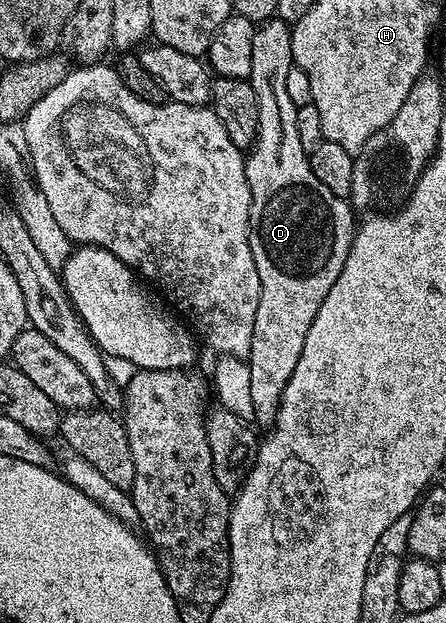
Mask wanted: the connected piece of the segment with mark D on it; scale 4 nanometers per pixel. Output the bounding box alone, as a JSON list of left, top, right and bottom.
[245,18,355,425]

